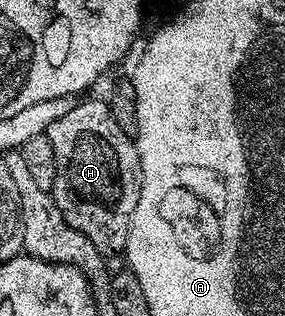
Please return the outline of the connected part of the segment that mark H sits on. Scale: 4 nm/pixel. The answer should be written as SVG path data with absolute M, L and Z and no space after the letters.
M106 100L100 102L81 102L73 106L56 124L49 128L52 140L52 152L56 152L56 180L52 191L54 202L58 205L68 224L76 228L76 232L84 232L92 244L103 252L109 250L125 251L130 217L136 208L136 200L140 200L140 184L142 183L142 169L138 163L138 148L135 139L126 134L116 124L109 104Z

